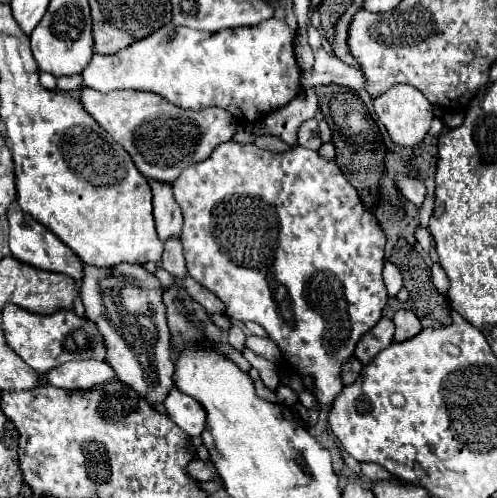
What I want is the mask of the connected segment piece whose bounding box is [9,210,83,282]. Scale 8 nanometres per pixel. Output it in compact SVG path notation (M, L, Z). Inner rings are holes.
M21 210L9 212L9 248L13 252L13 256L25 264L31 264L39 270L47 270L47 272L59 272L59 274L67 274L71 276L75 282L81 282L83 278L83 260L79 256L75 256L75 252L65 246L55 234L51 234L47 228L43 228L43 224L35 222L35 218L31 218L29 214L23 214Z

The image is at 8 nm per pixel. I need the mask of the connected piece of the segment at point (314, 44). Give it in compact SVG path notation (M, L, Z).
M311 4L311 6L309 6L309 18L307 18L307 42L309 42L311 48L319 48L319 46L321 46L319 32L315 30L315 26L311 26L311 22L313 22L313 12L315 12L315 6Z

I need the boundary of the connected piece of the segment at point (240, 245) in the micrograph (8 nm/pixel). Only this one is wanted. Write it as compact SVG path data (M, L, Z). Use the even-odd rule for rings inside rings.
M233 140L219 144L213 154L205 160L199 162L199 166L191 166L191 170L183 170L183 174L171 184L173 188L173 198L179 204L183 212L183 234L181 234L181 244L185 250L185 260L187 260L187 270L193 280L197 280L201 286L209 288L215 296L219 296L225 302L225 312L233 320L253 320L261 324L267 330L267 336L279 346L283 360L291 370L295 370L301 376L311 376L313 386L315 386L315 396L323 406L331 406L333 400L341 394L343 390L343 380L341 380L341 368L343 364L353 356L357 342L361 340L363 334L367 334L379 320L381 320L381 310L387 304L387 290L381 278L383 270L383 248L385 248L385 234L377 224L377 218L373 212L369 212L355 188L347 182L335 160L327 162L323 160L315 150L307 150L301 146L295 146L287 152L269 152L261 150L255 144L237 144Z

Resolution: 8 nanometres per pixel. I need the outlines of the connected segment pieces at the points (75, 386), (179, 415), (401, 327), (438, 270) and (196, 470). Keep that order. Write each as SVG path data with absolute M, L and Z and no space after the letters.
M83 360L83 362L65 362L63 366L51 368L45 378L51 386L63 388L63 390L81 390L81 388L93 388L97 384L103 384L111 380L111 366L97 360Z
M175 386L169 390L165 402L163 402L169 418L183 428L189 436L199 436L203 432L203 426L207 424L207 414L205 410L199 406L199 402L195 402L195 398L179 392Z
M411 310L395 312L393 324L395 324L395 342L405 342L407 338L413 338L421 332L421 322Z
M439 264L431 266L431 280L433 280L433 284L435 284L437 290L447 290L449 288L449 278L447 278L445 270Z
M195 458L189 466L187 466L191 478L199 480L199 482L209 482L209 480L217 480L217 474L215 474L215 468L211 466L211 462L203 462L199 458Z

